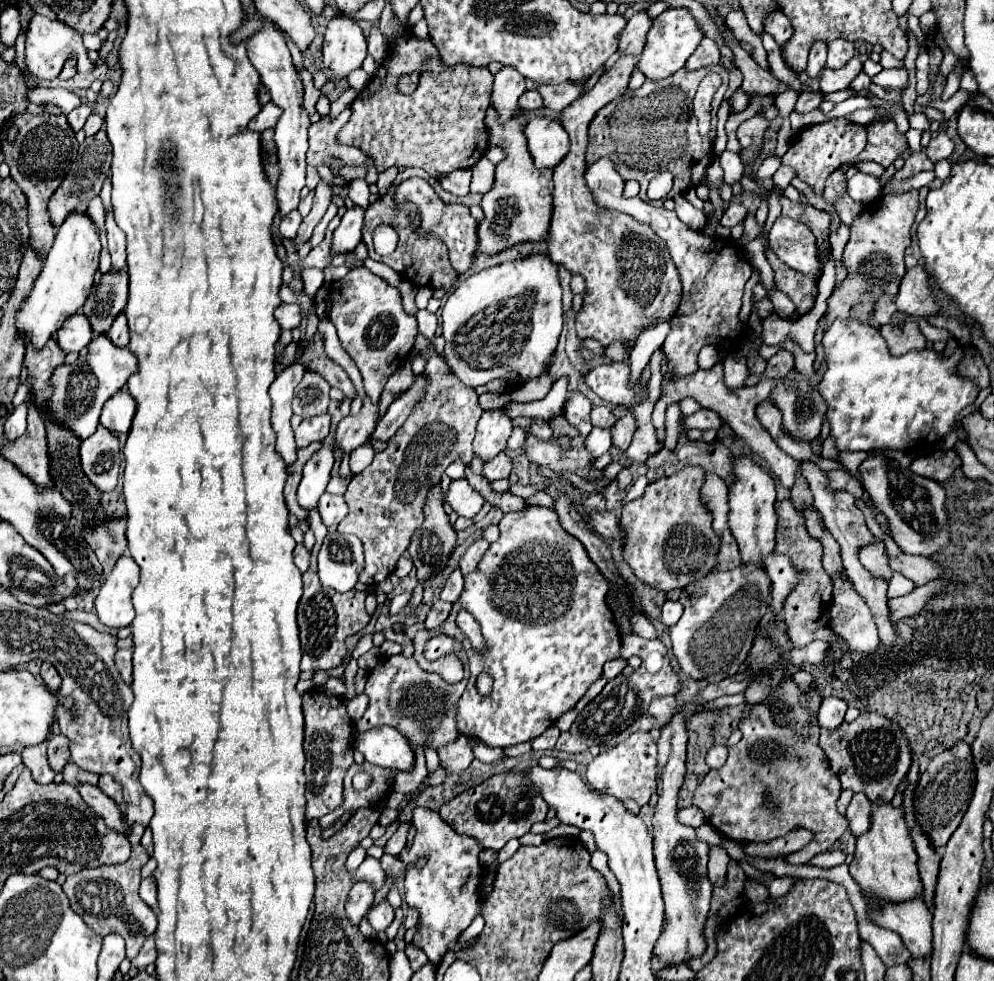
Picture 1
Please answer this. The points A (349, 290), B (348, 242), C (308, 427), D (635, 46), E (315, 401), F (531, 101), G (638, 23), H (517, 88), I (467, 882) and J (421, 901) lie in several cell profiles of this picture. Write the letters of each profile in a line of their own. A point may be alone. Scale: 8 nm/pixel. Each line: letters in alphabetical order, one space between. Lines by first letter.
A
B
C
D G
E
F
H
I J

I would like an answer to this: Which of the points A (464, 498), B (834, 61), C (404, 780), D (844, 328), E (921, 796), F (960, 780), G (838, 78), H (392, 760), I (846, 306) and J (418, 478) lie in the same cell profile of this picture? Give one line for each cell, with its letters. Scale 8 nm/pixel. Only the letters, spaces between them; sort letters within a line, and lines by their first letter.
A
B
C
D
E F
G
H
I
J

